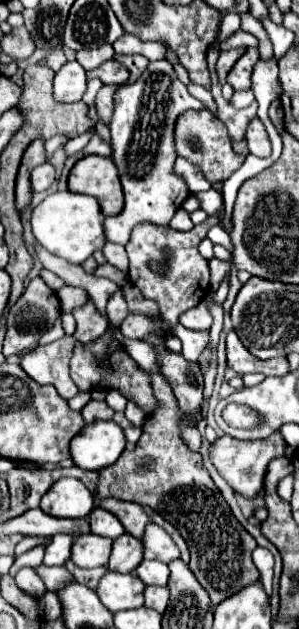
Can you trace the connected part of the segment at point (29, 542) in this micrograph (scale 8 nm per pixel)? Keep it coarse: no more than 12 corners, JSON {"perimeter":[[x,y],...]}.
{"perimeter":[[24,537],[16,545],[16,555],[46,545],[52,539],[38,539],[38,537]]}

